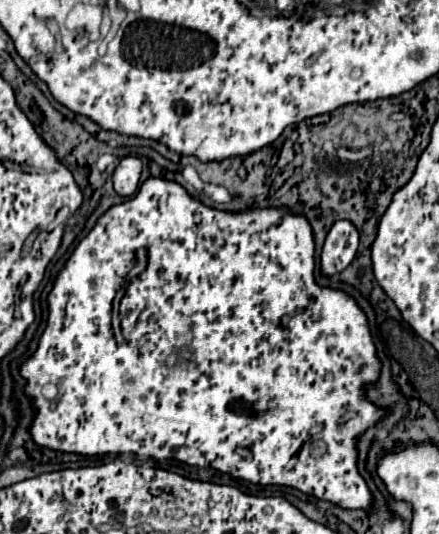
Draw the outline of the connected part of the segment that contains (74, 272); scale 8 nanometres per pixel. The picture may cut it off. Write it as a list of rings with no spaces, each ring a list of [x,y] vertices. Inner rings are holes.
[[[149,177],[145,183],[141,183],[139,191],[131,199],[109,207],[101,215],[101,219],[85,235],[85,239],[79,241],[79,245],[67,259],[65,267],[57,273],[53,281],[53,289],[47,295],[49,301],[47,327],[39,339],[35,353],[19,367],[21,377],[27,381],[25,395],[31,399],[31,405],[35,409],[35,419],[29,427],[29,435],[33,443],[53,451],[79,453],[79,455],[135,453],[157,461],[171,459],[173,455],[177,461],[183,461],[187,465],[213,467],[237,479],[245,479],[257,485],[293,487],[305,495],[315,495],[317,499],[329,501],[341,509],[361,509],[369,513],[375,505],[375,499],[357,469],[357,455],[359,455],[357,439],[389,413],[389,409],[377,407],[367,397],[369,385],[377,383],[381,377],[381,359],[377,357],[377,349],[369,331],[369,319],[363,313],[363,309],[355,303],[355,299],[341,289],[319,287],[317,281],[313,279],[313,253],[315,253],[313,227],[305,215],[295,215],[287,207],[265,207],[265,209],[255,207],[239,213],[221,211],[215,207],[207,207],[199,199],[191,197],[187,189],[175,181]],[[137,247],[147,249],[147,267],[129,283],[127,295],[125,299],[121,299],[119,315],[121,315],[121,333],[125,341],[117,345],[111,329],[111,301],[117,289],[123,285],[125,273],[133,265],[133,249]],[[285,315],[291,317],[287,325],[283,325]],[[45,383],[57,383],[59,395],[55,401],[43,399],[41,387]],[[317,439],[325,443],[325,453],[321,455],[315,455],[311,451],[311,445]],[[293,455],[297,455],[297,463],[289,467]]]

